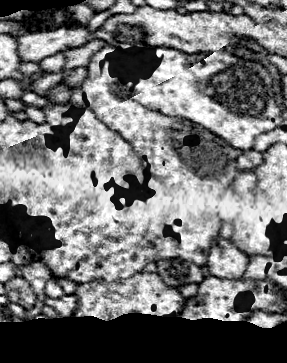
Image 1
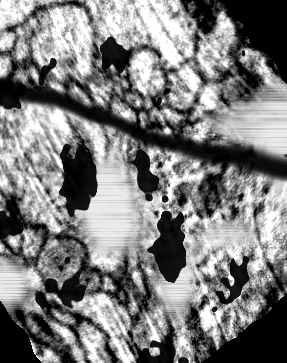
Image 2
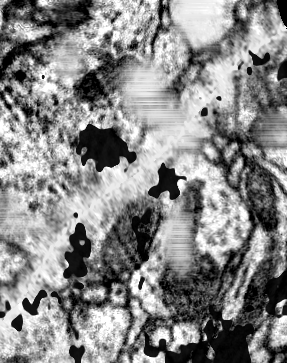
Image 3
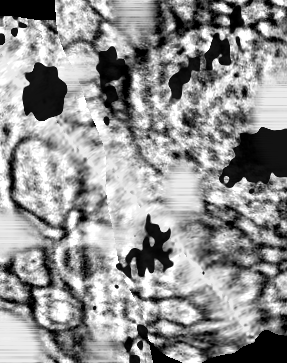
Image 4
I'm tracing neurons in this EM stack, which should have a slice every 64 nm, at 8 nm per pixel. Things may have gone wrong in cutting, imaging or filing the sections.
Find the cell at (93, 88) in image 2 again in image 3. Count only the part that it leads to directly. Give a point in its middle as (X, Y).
(98, 293)

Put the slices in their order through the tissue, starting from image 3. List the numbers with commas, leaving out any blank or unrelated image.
3, 1, 4, 2

